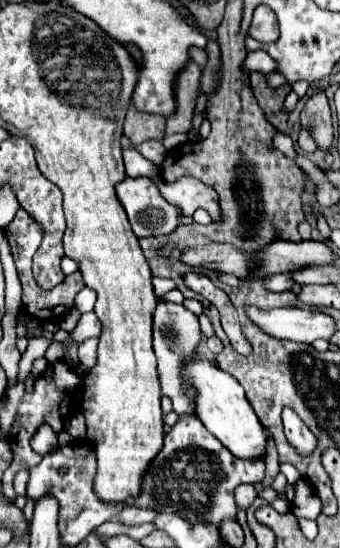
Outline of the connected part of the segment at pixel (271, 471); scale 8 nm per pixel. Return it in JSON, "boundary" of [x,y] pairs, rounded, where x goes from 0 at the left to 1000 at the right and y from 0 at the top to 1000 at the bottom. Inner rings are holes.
{"boundary":[[[776,779],[782,783],[782,801],[788,801],[788,834],[782,834],[782,867],[776,867],[776,878],[771,878],[771,889],[794,889],[800,885],[800,878],[806,878],[806,870],[818,867],[818,852],[824,852],[824,845],[818,845],[818,827],[812,827],[812,808],[806,808],[806,794],[794,790],[794,783],[788,779]]]}

